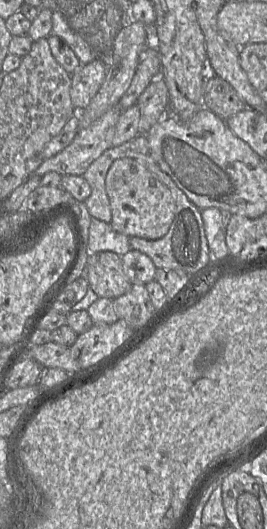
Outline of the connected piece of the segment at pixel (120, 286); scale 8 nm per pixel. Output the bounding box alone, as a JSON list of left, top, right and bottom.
[85,251,131,299]

